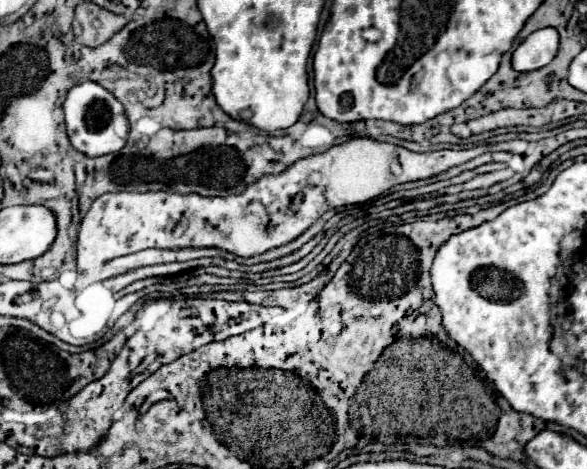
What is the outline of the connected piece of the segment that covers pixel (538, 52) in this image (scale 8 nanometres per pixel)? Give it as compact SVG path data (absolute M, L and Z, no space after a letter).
M545 27L533 31L523 43L513 51L511 67L515 71L535 71L545 67L555 55L559 47L559 33L553 27Z

